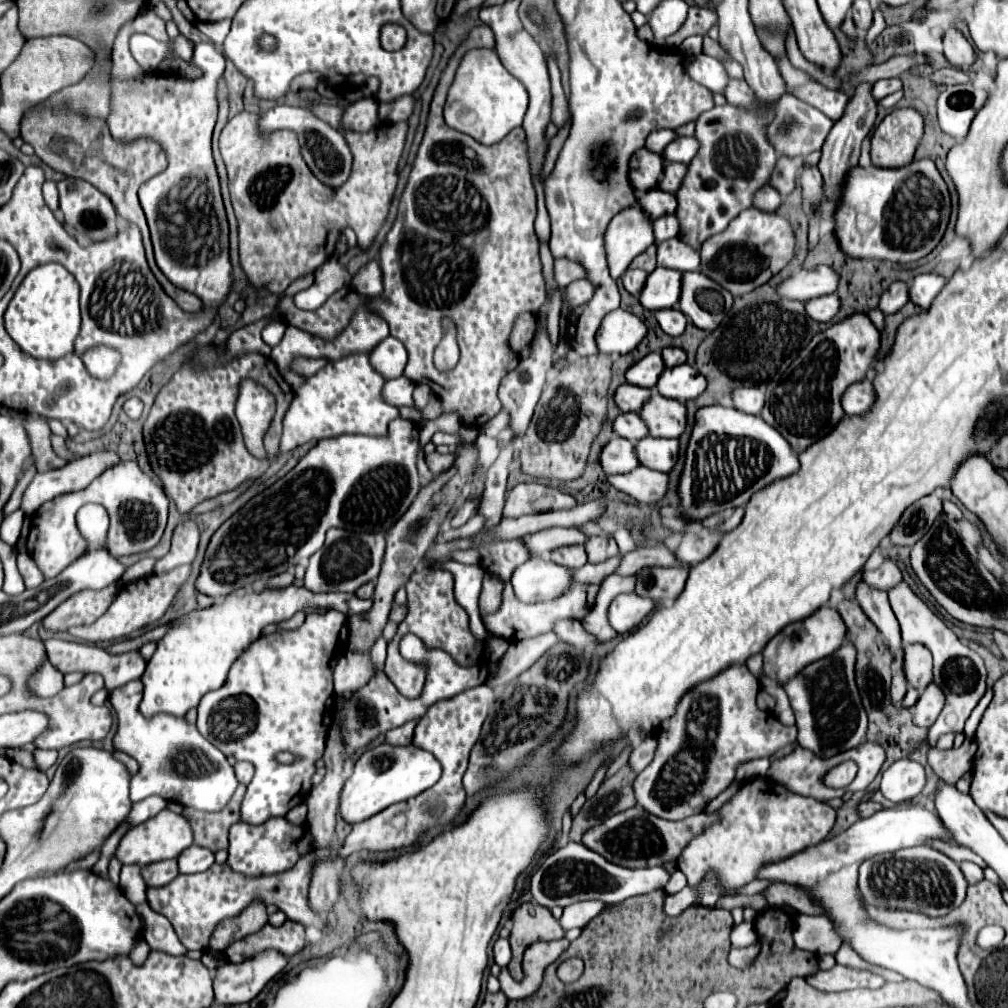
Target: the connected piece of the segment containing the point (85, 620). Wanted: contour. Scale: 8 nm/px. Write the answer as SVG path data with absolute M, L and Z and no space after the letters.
M110 584L98 592L94 590L82 590L64 600L52 614L48 614L42 624L44 628L56 632L56 630L68 630L70 626L84 626L96 622L110 602L116 596L116 584Z

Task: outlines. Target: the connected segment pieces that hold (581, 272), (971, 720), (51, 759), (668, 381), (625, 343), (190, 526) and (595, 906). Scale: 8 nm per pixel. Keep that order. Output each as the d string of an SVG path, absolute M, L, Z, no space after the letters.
M562 258L562 260L554 260L554 278L560 284L560 288L566 288L566 284L570 284L574 280L584 280L588 276L586 276L586 270L582 268L582 264Z
M988 688L984 696L981 698L977 706L972 711L971 715L969 716L968 720L964 726L964 733L966 737L974 737L976 729L979 725L979 722L984 714L986 708L990 704L993 697L993 690L992 688Z
M34 750L34 758L36 758L36 764L40 766L40 770L48 770L56 762L58 752L56 750Z
M688 364L666 368L658 380L658 392L678 402L694 400L704 390L706 390L706 378Z
M618 308L610 312L596 334L596 346L602 354L628 354L646 336L646 326L634 314Z
M190 520L178 524L172 538L172 550L164 556L164 572L180 564L192 564L198 552L198 544L200 544L200 534L196 524Z
M576 902L563 909L559 922L564 930L584 928L594 916L598 916L602 912L602 908L604 908L602 902Z

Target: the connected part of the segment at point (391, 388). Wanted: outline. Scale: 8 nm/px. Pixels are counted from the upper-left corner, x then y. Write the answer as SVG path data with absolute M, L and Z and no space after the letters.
M400 376L400 378L394 378L394 380L388 380L384 384L384 400L392 406L408 406L408 408L416 408L414 404L414 398L412 398L412 386L408 386L408 378L406 376Z

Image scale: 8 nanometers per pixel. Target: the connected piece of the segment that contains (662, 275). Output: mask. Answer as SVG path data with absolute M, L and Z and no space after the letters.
M656 268L640 294L640 304L646 310L674 308L682 292L682 272L670 272L668 268Z

